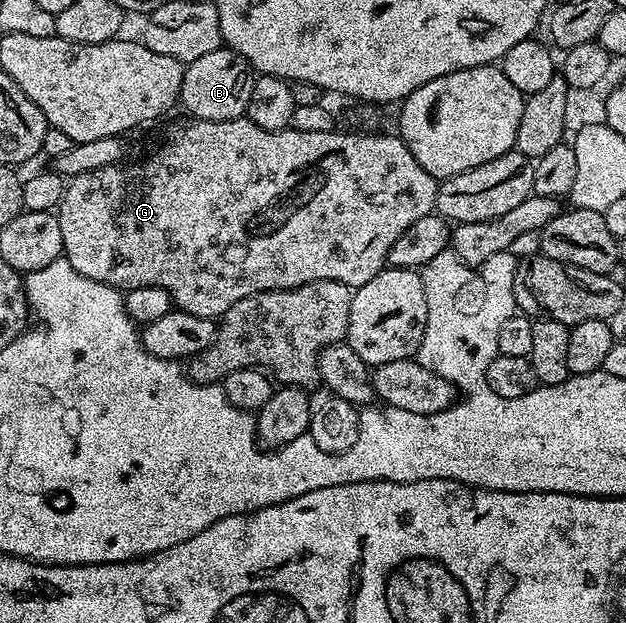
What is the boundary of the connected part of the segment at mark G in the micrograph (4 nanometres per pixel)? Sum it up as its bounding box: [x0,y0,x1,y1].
[55,117,438,320]

